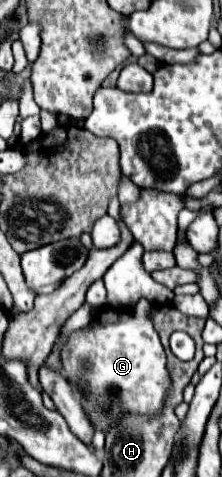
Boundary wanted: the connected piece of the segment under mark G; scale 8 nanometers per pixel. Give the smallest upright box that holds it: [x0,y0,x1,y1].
[61,299,171,431]

